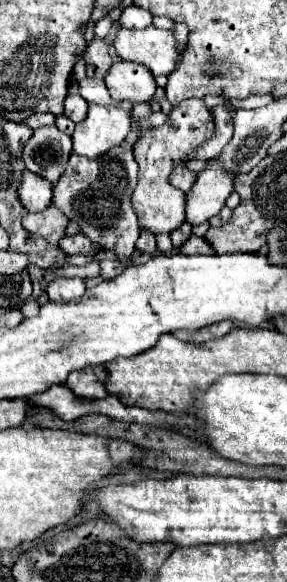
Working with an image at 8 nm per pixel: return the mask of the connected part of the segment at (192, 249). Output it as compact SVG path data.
M190 235L188 241L180 247L180 253L184 253L184 255L212 255L214 249L208 247L208 243L202 237Z

